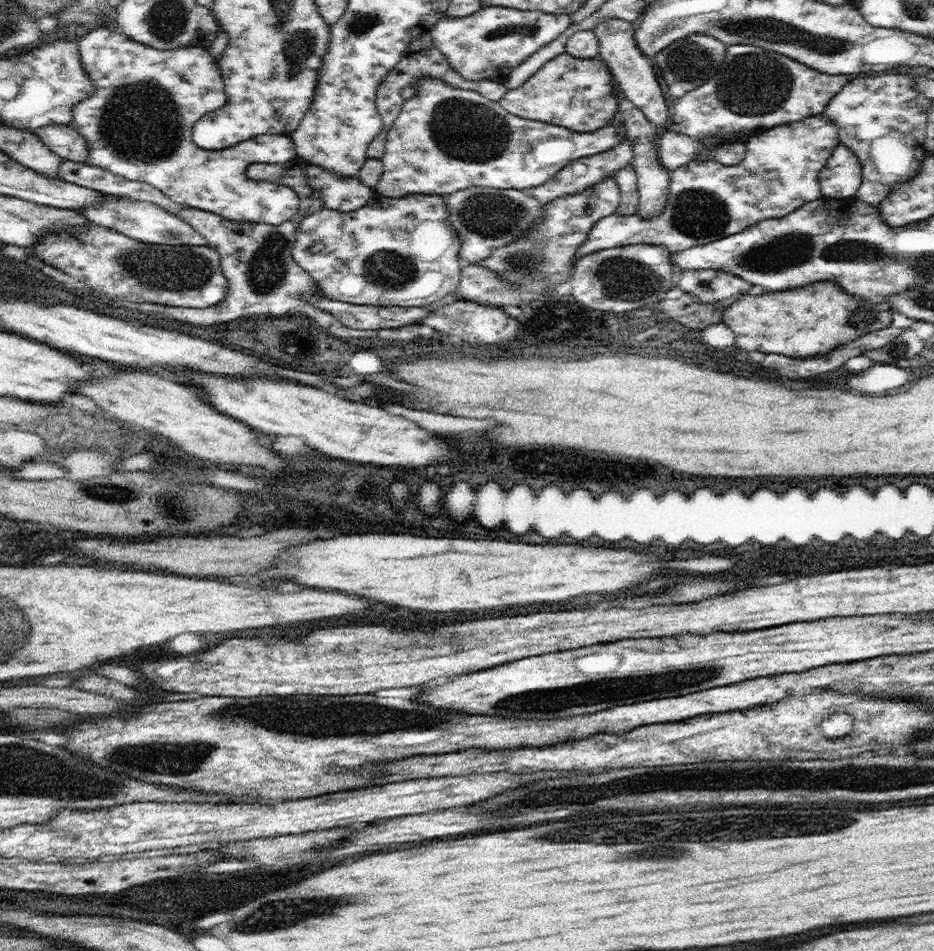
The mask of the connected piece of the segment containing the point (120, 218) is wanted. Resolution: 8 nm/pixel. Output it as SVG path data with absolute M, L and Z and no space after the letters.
M108 197L101 205L80 209L79 213L85 214L90 224L118 231L137 241L176 246L204 246L207 244L206 239L188 222L150 201L135 201L128 197Z

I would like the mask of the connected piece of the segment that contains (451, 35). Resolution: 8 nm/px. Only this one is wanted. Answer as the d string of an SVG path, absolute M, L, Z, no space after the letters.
M502 6L482 7L470 16L444 17L428 33L436 47L462 78L506 82L510 72L538 49L550 45L572 24L569 14L540 10L514 10Z

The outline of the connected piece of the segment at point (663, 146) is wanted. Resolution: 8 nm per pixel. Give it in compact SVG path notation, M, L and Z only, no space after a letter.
M666 131L657 142L659 162L670 172L695 160L703 142L672 131Z

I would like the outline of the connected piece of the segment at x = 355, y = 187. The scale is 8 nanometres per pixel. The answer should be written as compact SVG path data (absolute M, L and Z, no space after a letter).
M304 163L307 183L320 193L323 208L351 212L362 208L376 194L376 190L366 186L358 176L347 177Z

